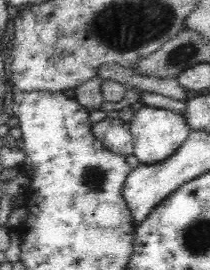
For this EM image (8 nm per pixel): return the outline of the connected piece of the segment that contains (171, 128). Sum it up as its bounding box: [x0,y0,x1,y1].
[128,105,192,165]

